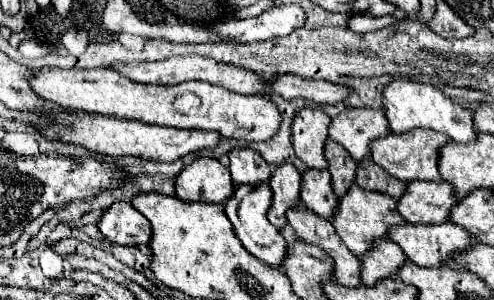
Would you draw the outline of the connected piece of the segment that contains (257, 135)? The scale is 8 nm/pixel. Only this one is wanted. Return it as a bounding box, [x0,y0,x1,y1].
[30,68,280,142]

